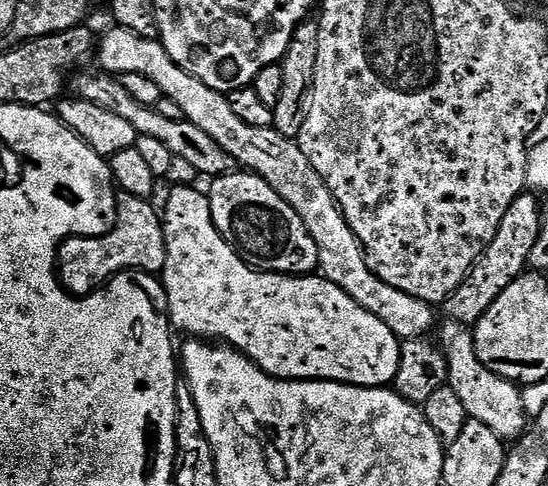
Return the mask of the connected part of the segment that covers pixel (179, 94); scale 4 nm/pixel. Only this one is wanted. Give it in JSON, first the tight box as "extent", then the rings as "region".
{"extent":[96,25,435,340],"region":[[[117,25],[111,28],[103,39],[101,36],[96,47],[96,63],[102,66],[99,68],[103,72],[115,77],[141,73],[143,77],[156,81],[163,96],[180,105],[187,123],[196,125],[196,129],[204,129],[204,133],[208,133],[208,137],[212,137],[216,145],[220,145],[233,157],[239,168],[258,175],[265,183],[272,185],[272,189],[276,189],[276,193],[280,193],[280,197],[284,197],[284,201],[288,201],[288,205],[296,209],[312,241],[316,241],[318,265],[325,279],[340,285],[340,289],[344,289],[348,297],[368,309],[368,313],[380,317],[380,321],[391,327],[399,340],[416,339],[427,334],[425,331],[434,323],[435,308],[408,293],[400,293],[400,289],[392,289],[392,285],[385,283],[367,265],[362,243],[356,233],[352,233],[328,185],[324,185],[320,173],[312,169],[308,157],[304,157],[295,140],[284,137],[273,127],[244,125],[244,121],[240,121],[240,117],[232,113],[229,98],[221,91],[208,89],[204,81],[180,69],[180,65],[176,65],[176,61],[168,57],[158,39],[145,39]]]}

